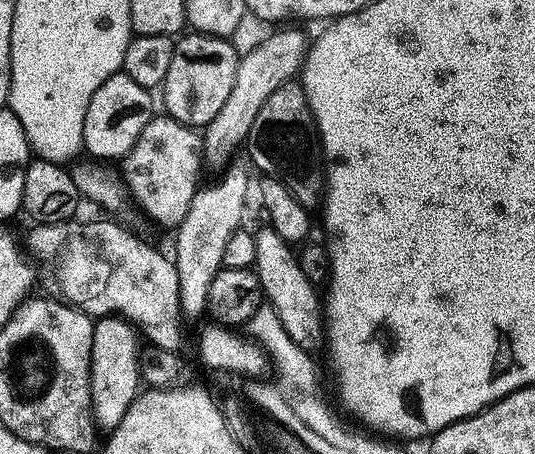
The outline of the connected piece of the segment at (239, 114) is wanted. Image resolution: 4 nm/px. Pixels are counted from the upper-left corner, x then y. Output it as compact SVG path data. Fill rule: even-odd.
M288 29L285 33L276 33L273 37L266 38L257 49L241 56L238 79L234 79L234 92L230 94L226 107L222 107L218 119L214 119L214 123L203 134L204 159L209 166L229 164L227 161L235 155L236 148L239 145L241 148L247 142L263 104L279 88L295 82L301 76L309 48L310 37L296 29Z

